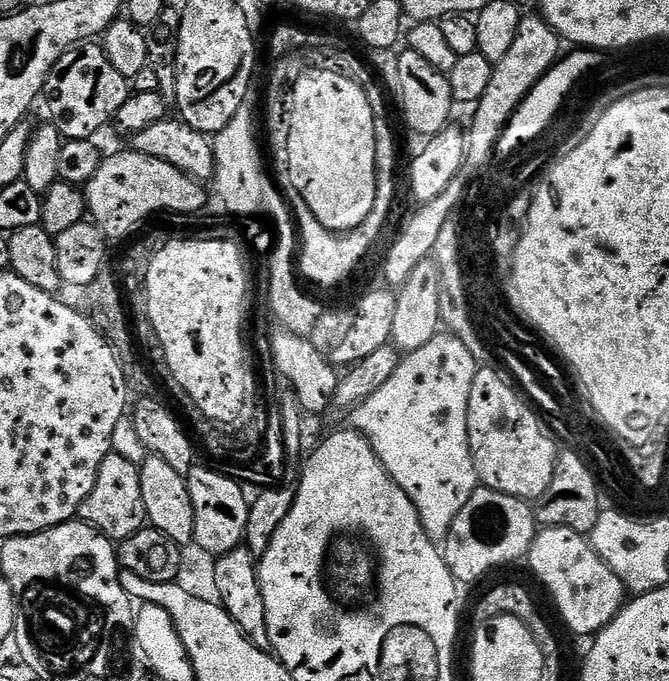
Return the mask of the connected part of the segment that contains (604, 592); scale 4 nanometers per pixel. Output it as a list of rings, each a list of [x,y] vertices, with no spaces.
[[[541,527],[533,538],[526,564],[548,587],[565,626],[580,636],[591,637],[601,632],[626,603],[624,584],[618,574],[614,574],[614,570],[610,570],[610,566],[606,566],[604,559],[592,549],[587,535],[569,528]]]

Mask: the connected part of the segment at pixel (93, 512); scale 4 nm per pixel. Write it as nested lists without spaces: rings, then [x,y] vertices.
[[[111,451],[98,466],[94,478],[94,488],[82,502],[78,513],[79,519],[108,537],[113,542],[130,538],[138,529],[145,527],[148,515],[146,506],[142,502],[142,478],[140,465],[126,462],[117,452]]]

